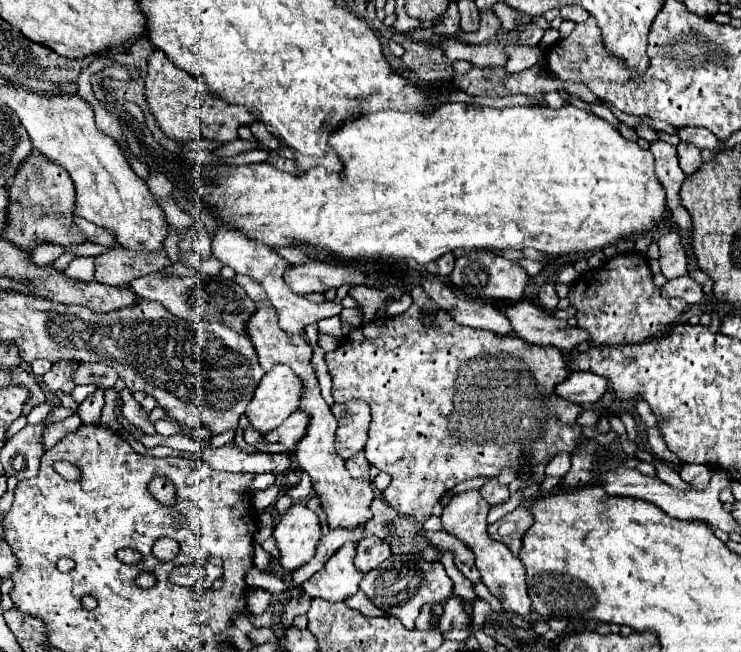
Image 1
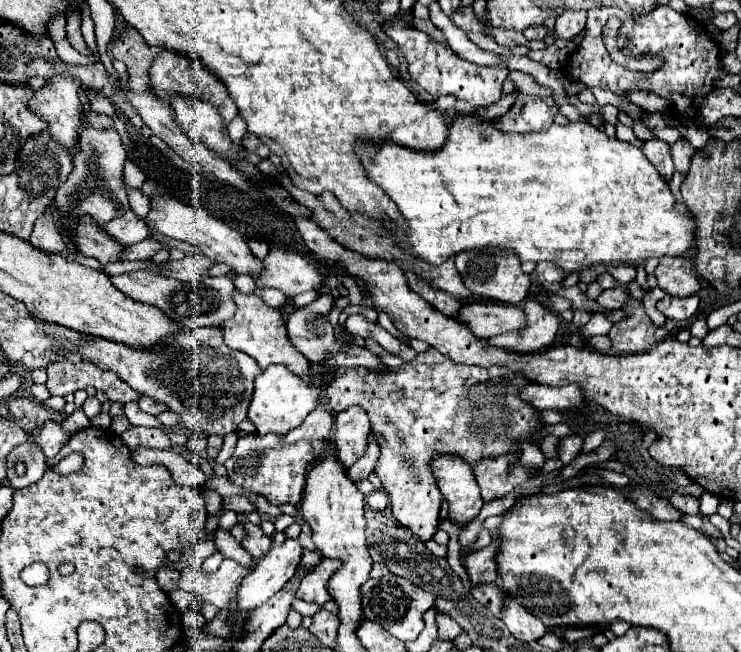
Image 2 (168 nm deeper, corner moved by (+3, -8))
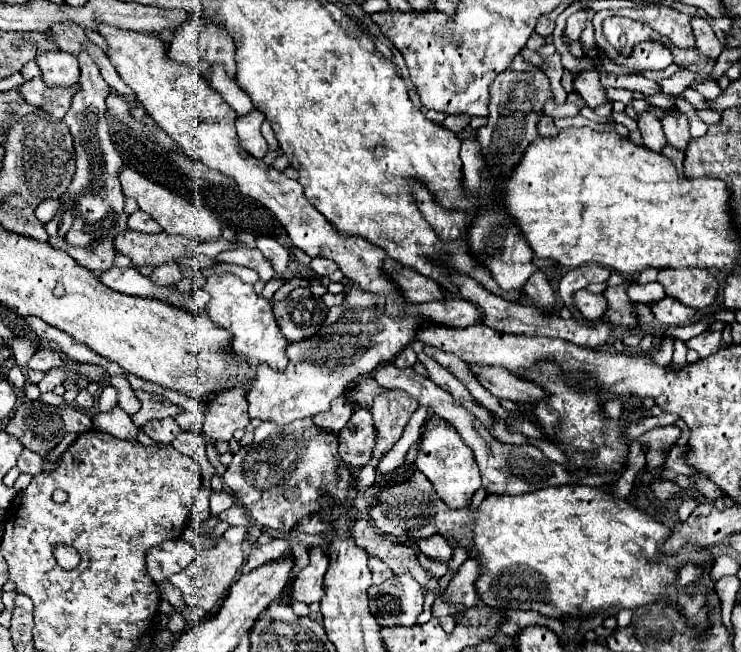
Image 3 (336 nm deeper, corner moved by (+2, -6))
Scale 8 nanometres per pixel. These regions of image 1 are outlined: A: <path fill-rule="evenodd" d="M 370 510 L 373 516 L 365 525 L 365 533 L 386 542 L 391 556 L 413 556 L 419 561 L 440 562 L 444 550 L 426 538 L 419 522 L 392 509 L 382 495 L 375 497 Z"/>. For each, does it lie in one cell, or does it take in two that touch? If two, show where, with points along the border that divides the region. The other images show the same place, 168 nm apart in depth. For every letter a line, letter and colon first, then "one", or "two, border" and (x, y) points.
A: one

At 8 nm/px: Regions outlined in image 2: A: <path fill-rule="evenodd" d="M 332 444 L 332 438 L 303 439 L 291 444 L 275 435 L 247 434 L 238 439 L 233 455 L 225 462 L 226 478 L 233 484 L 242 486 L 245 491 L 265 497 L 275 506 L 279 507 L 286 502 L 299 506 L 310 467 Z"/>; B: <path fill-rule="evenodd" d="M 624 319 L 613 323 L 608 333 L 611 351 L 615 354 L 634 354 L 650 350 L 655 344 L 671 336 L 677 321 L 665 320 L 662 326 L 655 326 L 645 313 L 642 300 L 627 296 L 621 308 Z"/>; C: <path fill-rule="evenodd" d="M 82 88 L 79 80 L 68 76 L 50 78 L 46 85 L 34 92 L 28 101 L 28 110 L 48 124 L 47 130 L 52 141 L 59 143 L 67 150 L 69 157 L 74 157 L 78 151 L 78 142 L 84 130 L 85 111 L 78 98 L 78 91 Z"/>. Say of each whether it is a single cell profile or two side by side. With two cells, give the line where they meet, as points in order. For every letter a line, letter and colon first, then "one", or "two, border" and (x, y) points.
A: one
B: one
C: one

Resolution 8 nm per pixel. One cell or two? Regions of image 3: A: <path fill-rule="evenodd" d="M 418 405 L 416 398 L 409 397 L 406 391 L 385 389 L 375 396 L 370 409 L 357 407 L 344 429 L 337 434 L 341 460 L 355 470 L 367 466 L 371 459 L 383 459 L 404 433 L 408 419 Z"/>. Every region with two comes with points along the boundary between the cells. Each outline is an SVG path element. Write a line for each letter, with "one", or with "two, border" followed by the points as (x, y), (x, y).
A: two, border (369, 409), (376, 432), (374, 446), (371, 451), (372, 458)

